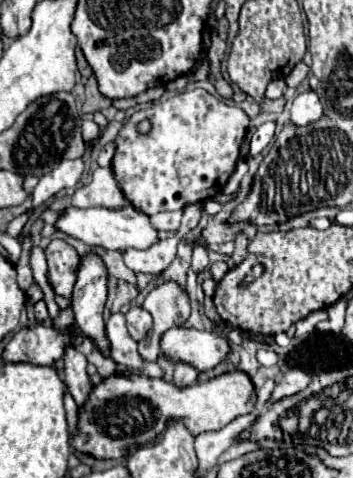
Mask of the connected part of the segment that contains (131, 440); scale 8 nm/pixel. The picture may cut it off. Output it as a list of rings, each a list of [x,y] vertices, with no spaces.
[[[240,371],[224,373],[190,387],[176,387],[164,379],[150,379],[138,373],[112,375],[100,385],[94,385],[88,403],[80,409],[78,435],[72,439],[72,447],[96,459],[120,459],[128,449],[152,441],[164,431],[170,419],[182,421],[192,435],[200,435],[224,427],[238,415],[254,411],[254,403],[254,385],[248,375]]]

